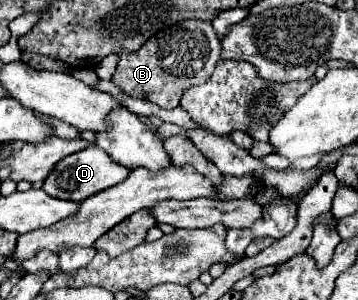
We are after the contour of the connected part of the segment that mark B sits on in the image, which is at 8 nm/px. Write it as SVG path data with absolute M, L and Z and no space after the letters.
M185 19L147 39L139 51L121 51L117 71L111 81L131 97L151 101L163 109L175 109L189 87L205 83L211 77L211 71L221 59L219 55L221 41L213 25L209 21Z

